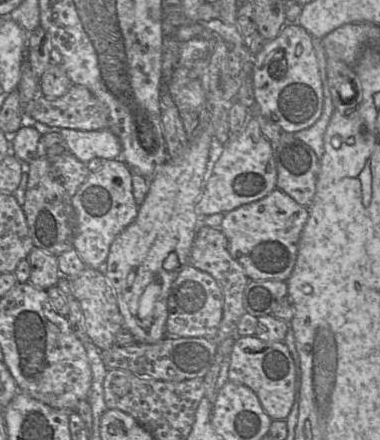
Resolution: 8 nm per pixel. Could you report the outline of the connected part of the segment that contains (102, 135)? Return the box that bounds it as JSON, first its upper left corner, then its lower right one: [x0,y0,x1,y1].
[33,122,121,164]

